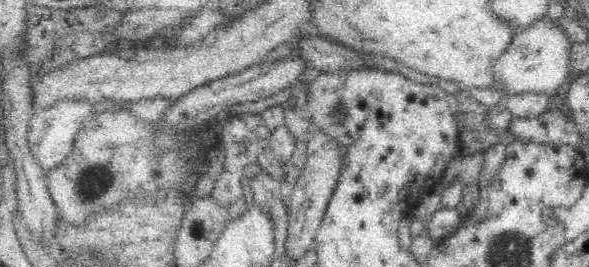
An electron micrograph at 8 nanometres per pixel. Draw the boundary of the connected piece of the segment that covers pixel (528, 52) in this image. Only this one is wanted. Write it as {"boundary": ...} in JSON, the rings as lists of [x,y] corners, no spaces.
{"boundary":[[[541,17],[523,32],[514,32],[509,46],[493,63],[494,88],[502,97],[539,92],[553,95],[563,92],[573,74],[569,66],[569,49],[573,44],[557,21]]]}

